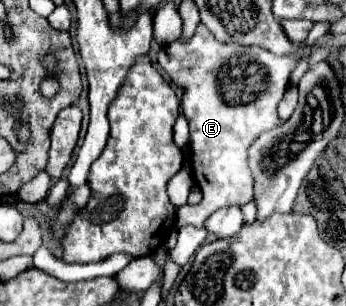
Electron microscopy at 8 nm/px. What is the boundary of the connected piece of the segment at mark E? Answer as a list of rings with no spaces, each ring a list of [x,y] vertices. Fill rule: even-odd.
[[[199,24],[195,34],[187,42],[171,42],[163,46],[157,52],[157,62],[159,66],[169,74],[169,78],[185,90],[181,98],[181,110],[183,116],[189,122],[189,150],[191,150],[191,170],[193,178],[197,182],[203,200],[197,206],[185,206],[183,210],[177,210],[177,228],[183,226],[195,226],[203,228],[207,218],[227,206],[227,204],[247,204],[253,198],[253,176],[247,160],[247,150],[249,146],[267,130],[273,130],[281,126],[283,122],[277,116],[277,104],[281,102],[289,76],[297,62],[306,53],[304,42],[298,44],[297,50],[290,55],[277,56],[271,52],[263,52],[261,48],[243,48],[243,46],[233,46],[233,44],[223,44],[219,42],[205,24]]]

